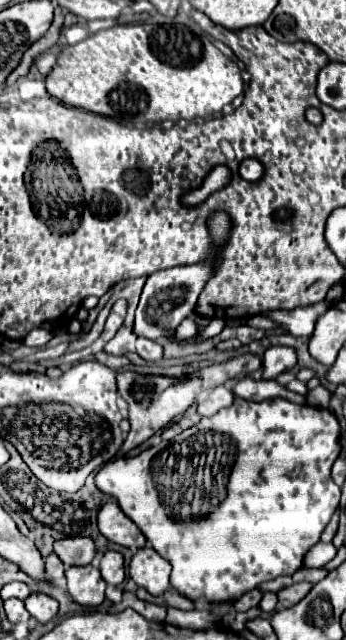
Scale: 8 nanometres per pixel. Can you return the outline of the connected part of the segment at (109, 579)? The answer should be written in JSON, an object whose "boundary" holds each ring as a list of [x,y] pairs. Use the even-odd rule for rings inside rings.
{"boundary":[[[106,551],[100,561],[100,573],[108,585],[120,585],[124,581],[124,557],[120,551]]]}

